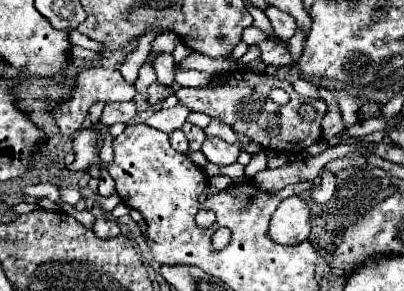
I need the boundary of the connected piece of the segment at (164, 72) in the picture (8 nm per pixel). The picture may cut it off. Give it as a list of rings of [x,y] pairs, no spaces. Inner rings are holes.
[[[161,55],[157,61],[155,61],[155,71],[157,71],[157,83],[161,85],[167,85],[167,87],[173,87],[173,57],[167,57],[167,55]]]

